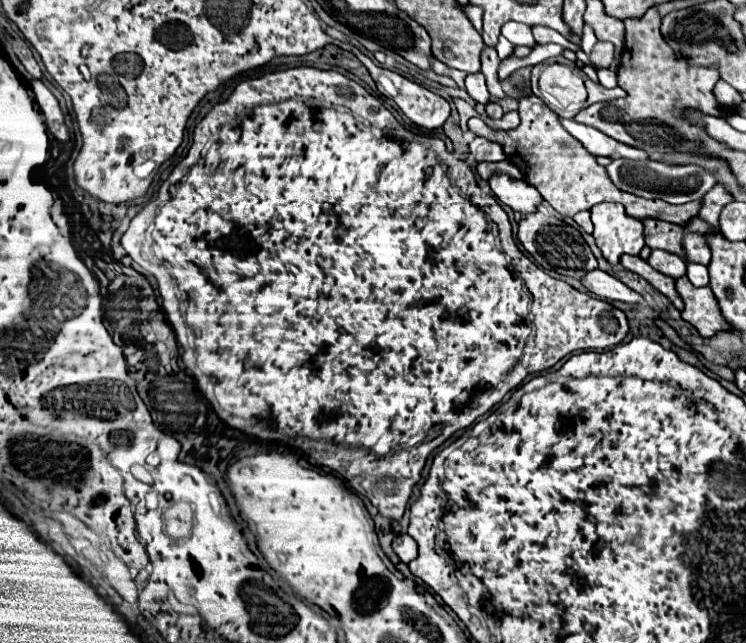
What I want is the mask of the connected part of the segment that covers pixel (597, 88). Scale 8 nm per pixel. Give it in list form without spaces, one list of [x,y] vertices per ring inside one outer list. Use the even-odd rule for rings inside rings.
[[[586,78],[585,86],[587,89],[588,97],[584,101],[584,107],[592,105],[592,103],[598,103],[598,101],[612,101],[612,99],[618,99],[618,97],[624,97],[624,91],[620,87],[614,87],[614,89],[606,89],[602,87],[600,83],[592,83],[592,80]]]

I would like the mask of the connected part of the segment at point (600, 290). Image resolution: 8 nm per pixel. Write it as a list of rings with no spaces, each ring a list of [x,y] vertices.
[[[594,269],[590,271],[584,279],[582,279],[584,287],[594,293],[596,297],[600,299],[606,299],[606,301],[624,301],[624,303],[640,303],[642,301],[642,295],[632,291],[630,287],[626,287],[620,279],[608,275],[606,271],[600,271],[600,269]]]

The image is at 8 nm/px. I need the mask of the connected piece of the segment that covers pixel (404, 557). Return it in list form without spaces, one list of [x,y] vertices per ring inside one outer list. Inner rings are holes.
[[[400,533],[392,541],[392,549],[400,557],[400,561],[404,561],[404,563],[410,563],[412,559],[418,557],[418,545],[416,545],[416,541],[408,533]]]

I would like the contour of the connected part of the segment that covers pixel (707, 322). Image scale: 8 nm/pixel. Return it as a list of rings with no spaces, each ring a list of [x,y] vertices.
[[[684,275],[676,279],[676,291],[684,301],[682,319],[694,325],[702,337],[712,337],[716,331],[728,329],[728,325],[720,321],[720,309],[710,287],[694,287]]]

